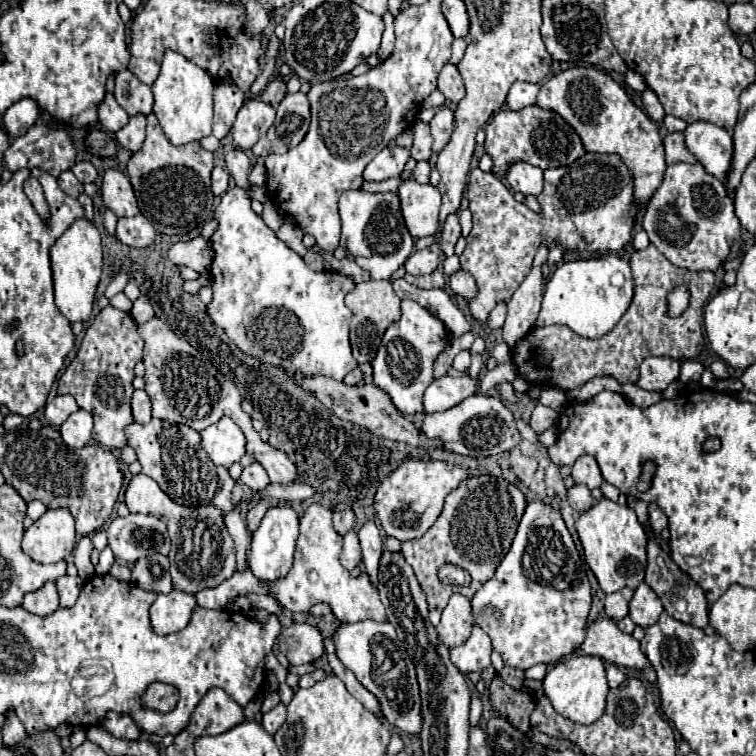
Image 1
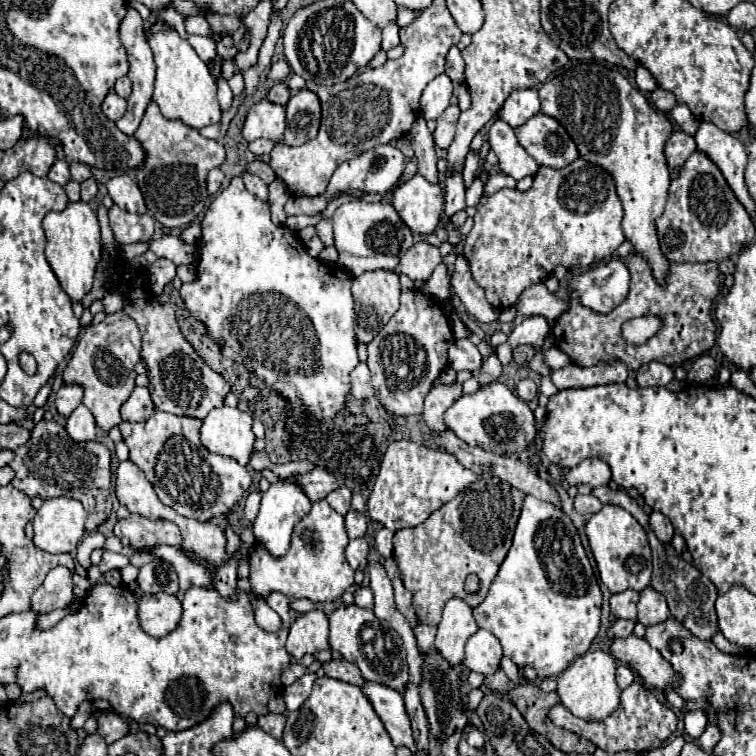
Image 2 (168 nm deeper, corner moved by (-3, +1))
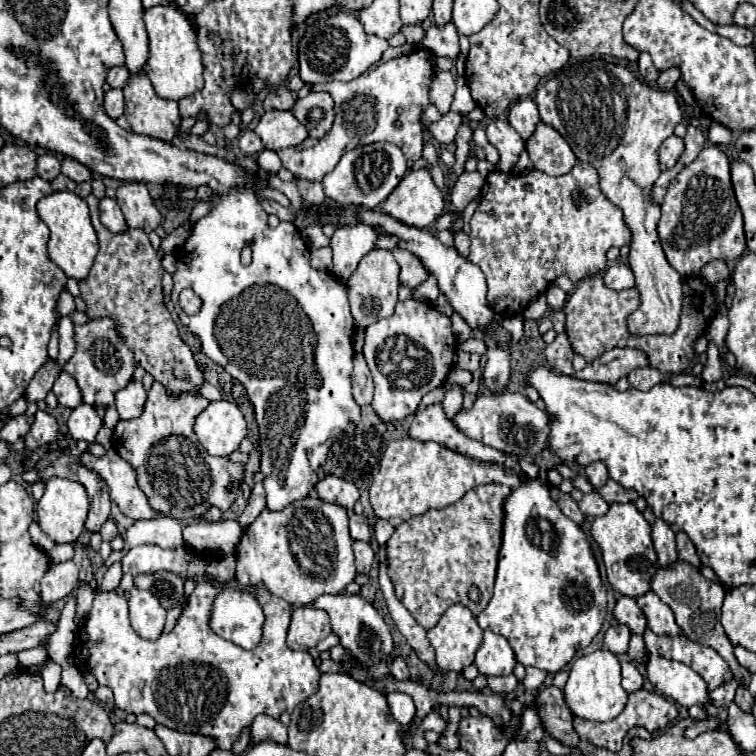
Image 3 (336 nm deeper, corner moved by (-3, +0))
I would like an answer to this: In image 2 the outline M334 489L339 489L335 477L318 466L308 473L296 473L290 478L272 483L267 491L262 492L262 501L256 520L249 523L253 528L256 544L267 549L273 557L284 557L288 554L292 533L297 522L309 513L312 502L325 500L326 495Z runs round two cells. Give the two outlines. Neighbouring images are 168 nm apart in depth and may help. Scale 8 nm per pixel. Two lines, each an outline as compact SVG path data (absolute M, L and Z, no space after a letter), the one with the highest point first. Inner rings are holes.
M316 466L308 473L296 473L290 478L307 495L310 502L325 500L326 495L334 489L339 489L335 477L332 477L326 469Z
M292 478L272 483L267 491L262 492L261 500L256 520L249 523L253 528L255 542L267 549L273 557L284 557L285 554L288 554L292 533L297 522L309 513L312 502Z

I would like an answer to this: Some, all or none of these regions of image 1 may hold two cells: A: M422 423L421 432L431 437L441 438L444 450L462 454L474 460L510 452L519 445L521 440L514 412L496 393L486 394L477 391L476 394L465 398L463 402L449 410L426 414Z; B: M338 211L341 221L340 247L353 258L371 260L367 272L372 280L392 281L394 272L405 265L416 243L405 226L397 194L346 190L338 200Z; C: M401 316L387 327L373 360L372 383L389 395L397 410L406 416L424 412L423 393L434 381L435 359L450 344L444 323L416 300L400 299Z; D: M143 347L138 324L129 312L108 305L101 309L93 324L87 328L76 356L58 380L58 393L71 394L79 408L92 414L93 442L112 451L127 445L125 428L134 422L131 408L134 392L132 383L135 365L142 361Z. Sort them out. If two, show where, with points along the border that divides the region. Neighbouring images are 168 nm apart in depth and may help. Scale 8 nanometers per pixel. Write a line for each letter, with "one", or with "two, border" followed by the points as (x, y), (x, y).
A: one
B: one
C: one
D: one

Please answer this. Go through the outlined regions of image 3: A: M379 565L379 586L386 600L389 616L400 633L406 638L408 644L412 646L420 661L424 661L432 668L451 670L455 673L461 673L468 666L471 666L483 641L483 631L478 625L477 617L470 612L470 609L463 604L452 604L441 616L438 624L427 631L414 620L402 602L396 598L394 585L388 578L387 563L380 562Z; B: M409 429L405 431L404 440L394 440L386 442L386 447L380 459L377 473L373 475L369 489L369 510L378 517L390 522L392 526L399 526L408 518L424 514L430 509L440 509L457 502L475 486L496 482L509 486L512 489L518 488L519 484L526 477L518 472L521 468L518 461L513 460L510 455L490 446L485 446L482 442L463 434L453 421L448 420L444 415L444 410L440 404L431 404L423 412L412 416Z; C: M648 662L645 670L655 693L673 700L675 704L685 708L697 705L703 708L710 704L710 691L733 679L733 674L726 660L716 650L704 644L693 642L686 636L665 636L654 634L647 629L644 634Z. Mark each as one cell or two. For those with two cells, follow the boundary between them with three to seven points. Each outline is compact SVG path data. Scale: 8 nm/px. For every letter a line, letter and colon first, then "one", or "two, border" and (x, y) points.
A: two, border (427, 631), (425, 634), (434, 652), (434, 661), (437, 667)
B: two, border (404, 435), (419, 441), (436, 441), (476, 460), (499, 463), (517, 471)
C: two, border (648, 654), (661, 655), (667, 659), (674, 659), (689, 665), (711, 690)

